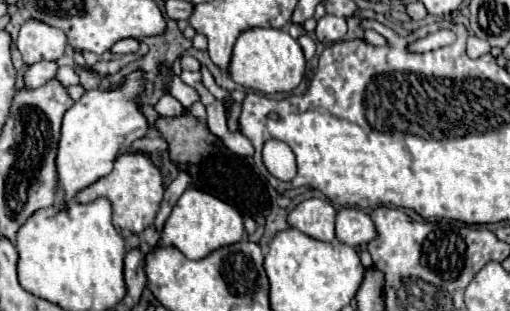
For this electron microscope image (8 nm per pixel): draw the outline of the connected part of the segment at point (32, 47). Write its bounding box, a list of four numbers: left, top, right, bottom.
[16,20,66,64]

